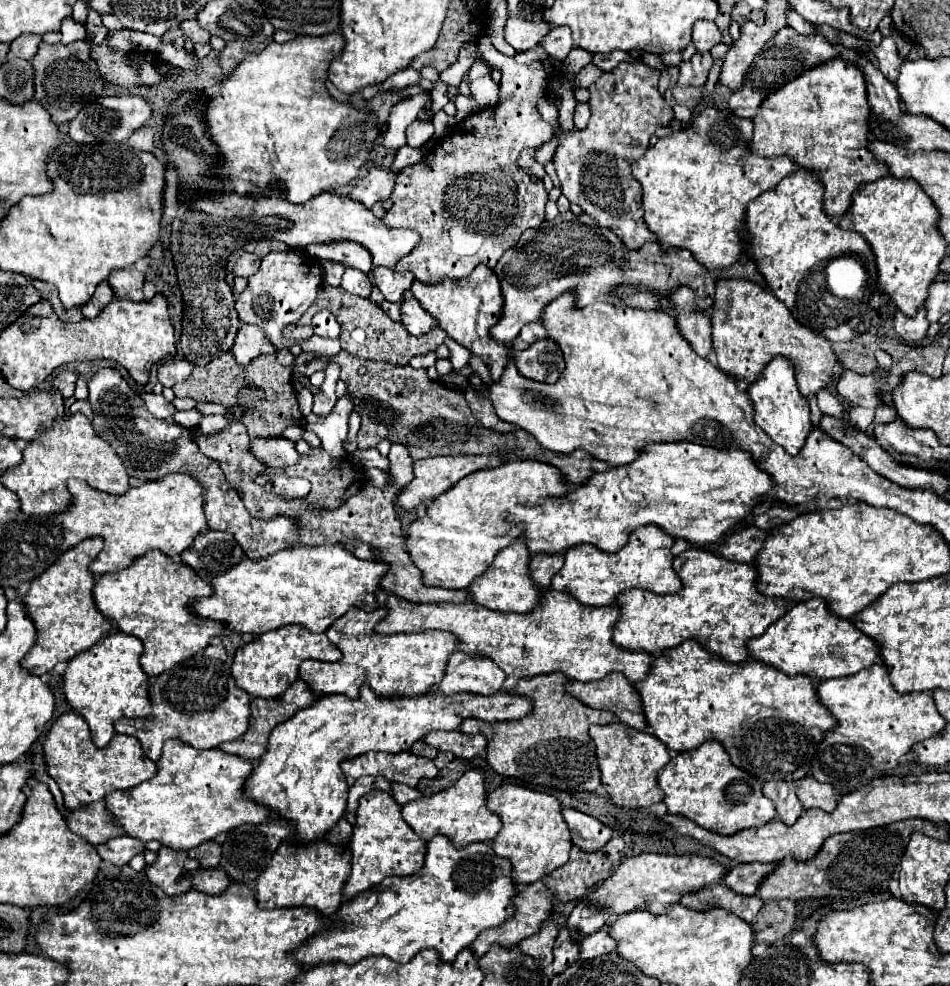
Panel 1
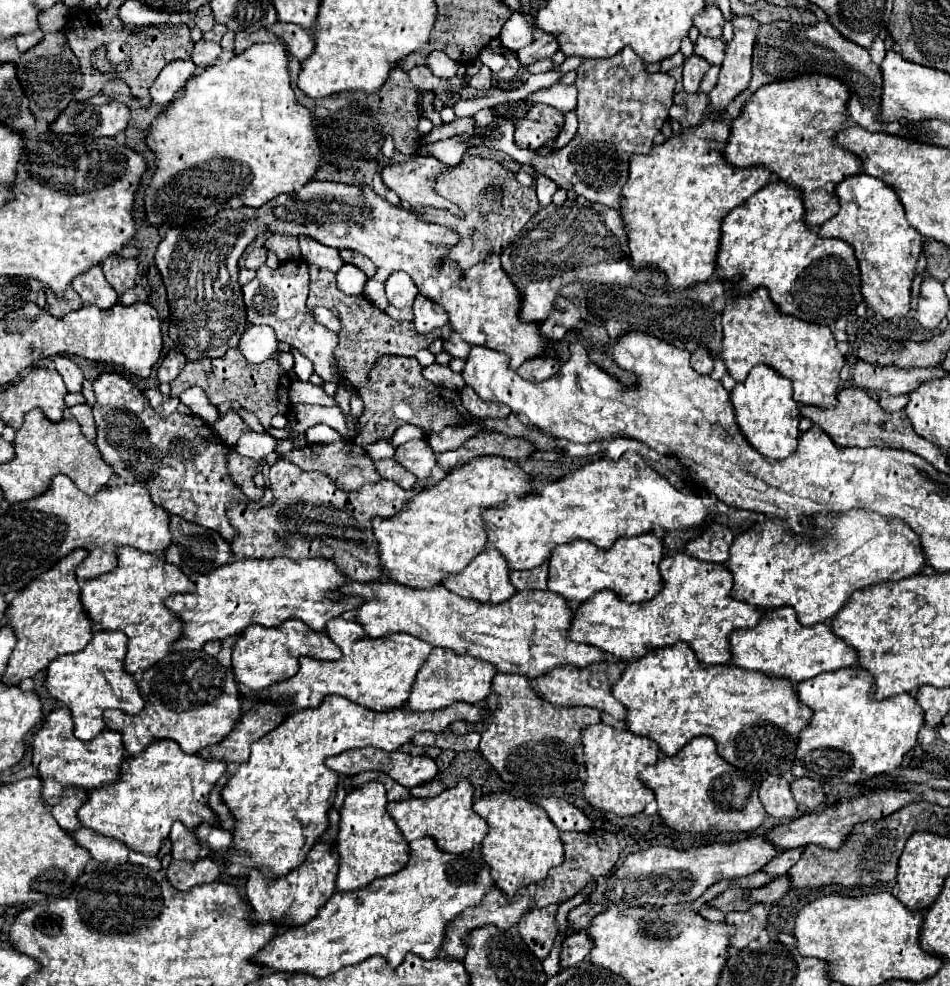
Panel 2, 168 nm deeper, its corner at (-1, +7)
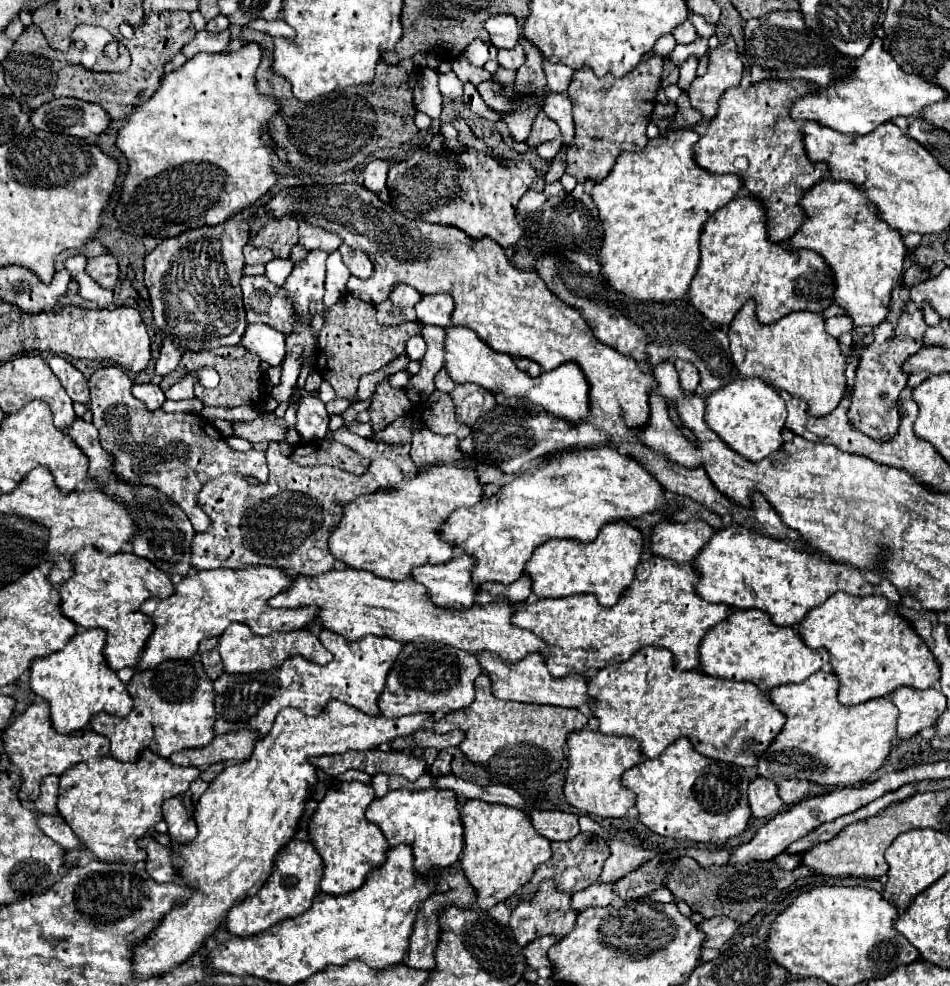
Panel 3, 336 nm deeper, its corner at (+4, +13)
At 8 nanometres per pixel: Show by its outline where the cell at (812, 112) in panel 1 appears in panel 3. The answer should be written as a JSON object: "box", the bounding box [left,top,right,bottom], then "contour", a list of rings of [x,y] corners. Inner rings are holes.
{"box":[694,80,826,242],"contour":[[[776,80],[776,82],[758,82],[750,86],[736,86],[726,90],[718,104],[718,114],[712,118],[706,136],[702,136],[694,144],[694,160],[700,168],[706,168],[712,174],[738,174],[744,182],[746,192],[760,200],[766,208],[766,224],[768,224],[768,238],[770,242],[784,242],[794,236],[798,224],[802,224],[802,212],[798,212],[798,200],[806,188],[820,182],[826,176],[826,164],[812,164],[804,152],[802,134],[796,132],[796,122],[790,118],[790,106],[794,100],[812,94],[814,86],[802,80]]]}

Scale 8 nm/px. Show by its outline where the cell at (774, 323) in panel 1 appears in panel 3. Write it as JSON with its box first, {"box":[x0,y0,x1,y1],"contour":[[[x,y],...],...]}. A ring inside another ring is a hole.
{"box":[728,300,846,416],"contour":[[[750,300],[744,304],[744,308],[736,314],[734,322],[730,324],[728,330],[728,338],[730,338],[730,350],[732,350],[732,360],[734,366],[738,368],[742,378],[754,378],[758,376],[760,380],[774,384],[774,388],[778,390],[786,390],[792,396],[798,396],[802,400],[806,400],[808,404],[808,412],[812,416],[826,416],[830,414],[838,402],[844,398],[846,392],[846,356],[842,354],[842,348],[838,344],[838,340],[834,336],[830,336],[824,328],[824,318],[820,314],[810,314],[810,312],[792,312],[784,318],[780,318],[774,324],[762,326],[756,320],[756,304]]]}

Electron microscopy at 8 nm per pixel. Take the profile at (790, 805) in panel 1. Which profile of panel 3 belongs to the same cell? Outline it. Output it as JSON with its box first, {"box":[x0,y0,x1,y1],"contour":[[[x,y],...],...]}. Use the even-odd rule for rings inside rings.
{"box":[748,778,784,818],"contour":[[[754,778],[748,786],[748,804],[754,818],[772,818],[784,804],[776,792],[776,784],[766,778]]]}

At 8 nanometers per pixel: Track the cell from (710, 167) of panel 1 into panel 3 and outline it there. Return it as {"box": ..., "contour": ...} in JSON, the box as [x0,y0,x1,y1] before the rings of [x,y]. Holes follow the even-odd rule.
{"box":[590,130,742,302],"contour":[[[678,130],[668,136],[648,140],[640,152],[622,152],[616,158],[610,174],[596,182],[590,196],[598,208],[598,216],[604,226],[602,248],[598,252],[598,264],[608,284],[628,298],[672,302],[688,292],[688,286],[696,274],[700,262],[700,234],[702,224],[716,212],[736,198],[742,182],[738,176],[710,174],[692,158],[692,144],[700,136],[694,130]]]}

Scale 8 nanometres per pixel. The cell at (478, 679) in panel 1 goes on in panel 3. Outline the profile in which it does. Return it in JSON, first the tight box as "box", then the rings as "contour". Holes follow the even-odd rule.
{"box":[378,642,482,718],"contour":[[[420,642],[404,644],[402,652],[392,664],[386,678],[386,688],[378,698],[380,714],[386,718],[400,718],[406,714],[448,714],[468,708],[474,702],[474,680],[482,674],[474,654],[438,644]]]}

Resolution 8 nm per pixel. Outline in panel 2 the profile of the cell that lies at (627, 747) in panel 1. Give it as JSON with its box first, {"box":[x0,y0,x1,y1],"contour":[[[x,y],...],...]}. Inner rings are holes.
{"box":[583,724,659,816],"contour":[[[593,724],[583,728],[583,746],[585,746],[585,766],[587,766],[587,782],[585,782],[585,798],[595,806],[617,816],[639,814],[655,794],[647,788],[639,772],[649,764],[655,764],[659,758],[659,746],[647,738],[637,736],[629,730],[617,730],[607,724]]]}

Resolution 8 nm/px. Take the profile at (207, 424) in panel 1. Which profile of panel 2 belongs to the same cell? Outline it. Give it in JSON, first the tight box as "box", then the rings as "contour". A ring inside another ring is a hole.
{"box":[211,410,247,444],"contour":[[[229,410],[227,414],[221,414],[211,428],[217,432],[217,436],[225,442],[225,444],[235,444],[239,440],[239,434],[243,430],[247,430],[245,422],[241,420],[241,416],[235,410]]]}

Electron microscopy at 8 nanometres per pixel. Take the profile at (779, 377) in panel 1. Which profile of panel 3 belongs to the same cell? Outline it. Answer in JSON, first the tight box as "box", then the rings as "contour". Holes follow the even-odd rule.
{"box":[706,378,786,462],"contour":[[[738,378],[706,396],[706,424],[720,440],[750,462],[760,462],[782,446],[786,406],[780,394],[758,378]]]}

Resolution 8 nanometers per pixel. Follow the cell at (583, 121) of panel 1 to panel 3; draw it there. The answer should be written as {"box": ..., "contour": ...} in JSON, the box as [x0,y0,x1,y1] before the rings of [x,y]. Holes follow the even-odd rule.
{"box":[536,138,562,162],"contour":[[[558,138],[556,142],[546,142],[546,144],[540,144],[540,146],[536,148],[536,152],[538,152],[538,156],[540,156],[542,160],[550,162],[550,160],[556,156],[556,152],[560,150],[560,146],[562,146],[562,142],[560,142],[560,138]]]}

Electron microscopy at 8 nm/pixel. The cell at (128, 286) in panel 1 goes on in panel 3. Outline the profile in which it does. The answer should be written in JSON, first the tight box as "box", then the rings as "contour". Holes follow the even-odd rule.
{"box":[86,254,120,290],"contour":[[[110,254],[88,258],[86,272],[92,280],[96,280],[102,288],[108,288],[108,290],[112,290],[116,286],[116,280],[118,280],[118,274],[120,274],[118,264],[116,264],[114,256],[110,256]]]}

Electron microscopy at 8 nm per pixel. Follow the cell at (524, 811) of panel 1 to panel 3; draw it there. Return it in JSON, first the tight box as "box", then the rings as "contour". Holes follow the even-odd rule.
{"box":[458,800,550,910],"contour":[[[466,800],[460,818],[464,826],[464,852],[458,864],[476,892],[476,904],[480,910],[504,902],[518,888],[530,882],[538,864],[550,858],[550,842],[534,830],[530,818],[518,808]]]}

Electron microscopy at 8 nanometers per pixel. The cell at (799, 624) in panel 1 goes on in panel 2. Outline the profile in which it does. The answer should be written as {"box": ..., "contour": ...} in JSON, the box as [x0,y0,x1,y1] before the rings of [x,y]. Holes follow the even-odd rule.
{"box":[729,606,859,684],"contour":[[[791,606],[765,610],[761,622],[755,628],[735,630],[729,642],[731,642],[731,652],[733,652],[731,664],[757,670],[769,676],[785,676],[795,684],[815,678],[821,672],[849,668],[849,666],[859,664],[857,650],[845,644],[839,636],[835,636],[831,626],[827,624],[803,626],[797,620],[797,614],[795,610],[791,610]]]}

